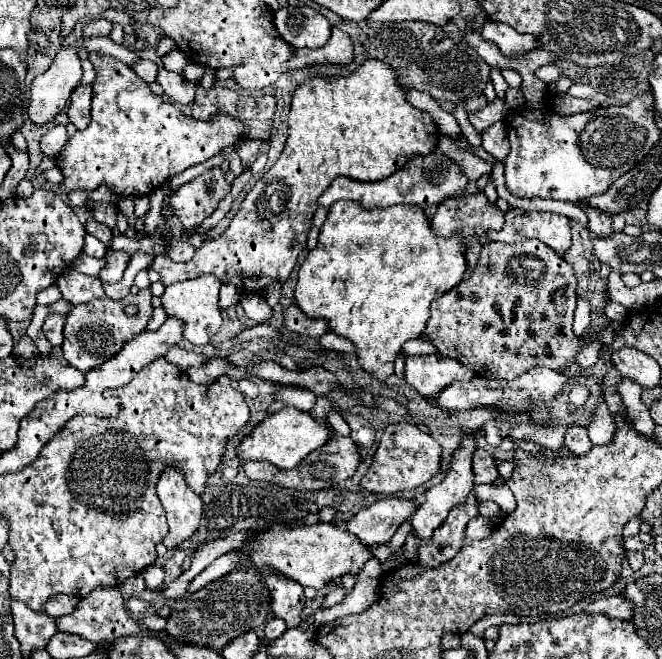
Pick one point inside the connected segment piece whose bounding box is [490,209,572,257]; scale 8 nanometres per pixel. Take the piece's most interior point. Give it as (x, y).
(553, 229)

